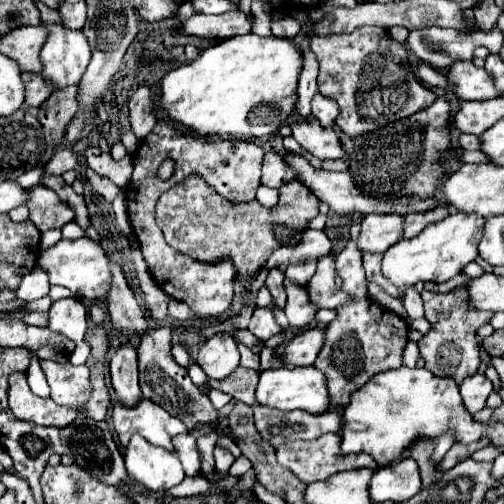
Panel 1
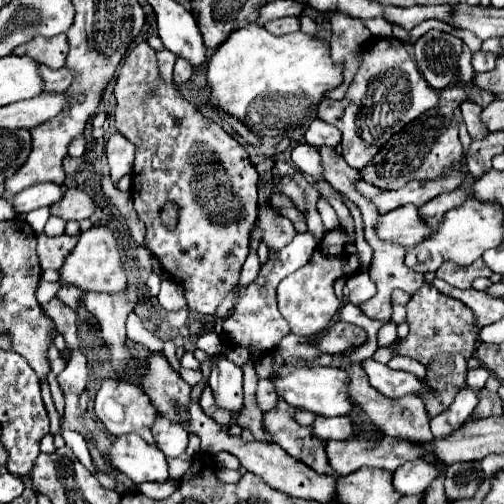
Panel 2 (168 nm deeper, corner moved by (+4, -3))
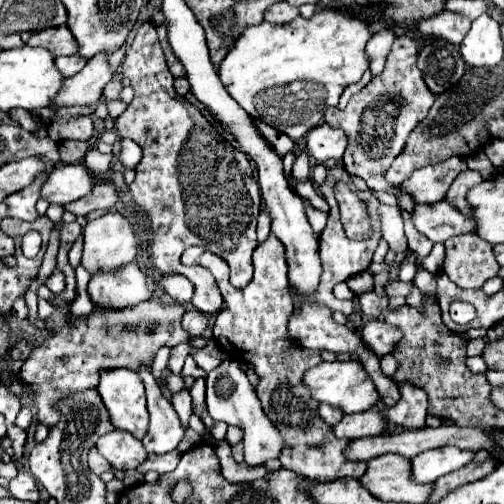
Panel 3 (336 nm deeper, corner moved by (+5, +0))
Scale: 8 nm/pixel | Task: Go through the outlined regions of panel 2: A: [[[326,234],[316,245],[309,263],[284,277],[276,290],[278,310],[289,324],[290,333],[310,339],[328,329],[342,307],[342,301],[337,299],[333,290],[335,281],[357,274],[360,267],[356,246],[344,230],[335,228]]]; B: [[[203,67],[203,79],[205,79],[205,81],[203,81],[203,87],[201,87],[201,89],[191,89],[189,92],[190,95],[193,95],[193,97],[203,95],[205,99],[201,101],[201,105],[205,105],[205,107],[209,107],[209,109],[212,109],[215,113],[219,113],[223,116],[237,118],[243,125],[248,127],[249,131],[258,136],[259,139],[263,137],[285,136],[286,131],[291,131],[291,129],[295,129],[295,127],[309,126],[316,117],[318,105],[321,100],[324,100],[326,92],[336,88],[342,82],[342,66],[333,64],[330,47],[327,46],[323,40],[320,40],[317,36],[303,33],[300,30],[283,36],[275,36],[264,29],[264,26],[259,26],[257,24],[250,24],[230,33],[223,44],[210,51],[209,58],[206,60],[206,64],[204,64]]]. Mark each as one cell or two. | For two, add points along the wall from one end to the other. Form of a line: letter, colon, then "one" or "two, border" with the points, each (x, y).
A: one
B: one

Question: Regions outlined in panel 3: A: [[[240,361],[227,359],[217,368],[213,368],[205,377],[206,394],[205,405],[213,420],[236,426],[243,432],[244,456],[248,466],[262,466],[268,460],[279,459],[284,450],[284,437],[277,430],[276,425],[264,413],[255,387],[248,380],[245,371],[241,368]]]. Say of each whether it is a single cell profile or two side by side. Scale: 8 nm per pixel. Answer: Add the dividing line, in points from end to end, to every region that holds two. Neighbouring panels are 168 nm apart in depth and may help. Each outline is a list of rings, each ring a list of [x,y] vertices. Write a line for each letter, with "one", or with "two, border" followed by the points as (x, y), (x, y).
A: one

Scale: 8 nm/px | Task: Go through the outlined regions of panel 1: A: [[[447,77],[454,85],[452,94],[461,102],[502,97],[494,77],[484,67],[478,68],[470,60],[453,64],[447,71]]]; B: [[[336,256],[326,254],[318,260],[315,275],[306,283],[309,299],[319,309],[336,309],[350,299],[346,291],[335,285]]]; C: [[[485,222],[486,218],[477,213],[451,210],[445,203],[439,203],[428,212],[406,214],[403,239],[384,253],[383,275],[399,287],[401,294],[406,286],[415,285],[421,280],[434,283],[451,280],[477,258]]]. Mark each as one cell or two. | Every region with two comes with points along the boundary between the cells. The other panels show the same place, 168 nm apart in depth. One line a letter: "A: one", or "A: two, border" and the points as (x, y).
A: one
B: one
C: two, border (451, 210), (445, 217), (427, 224), (412, 237), (403, 239)

